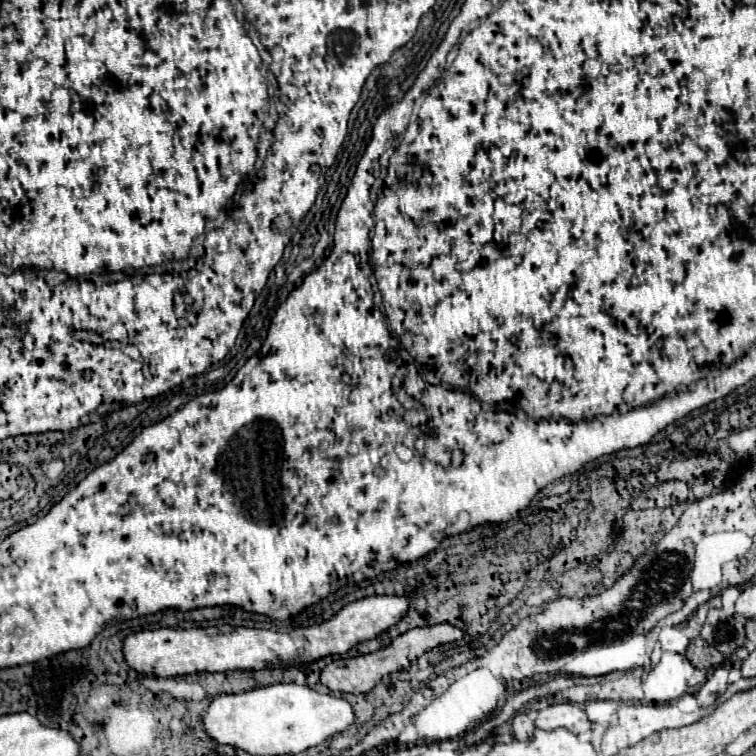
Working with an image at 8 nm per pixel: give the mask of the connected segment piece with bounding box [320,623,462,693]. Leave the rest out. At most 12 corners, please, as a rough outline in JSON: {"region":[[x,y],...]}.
{"region":[[452,625],[408,629],[388,647],[334,659],[320,683],[368,693],[424,651],[462,637]]}

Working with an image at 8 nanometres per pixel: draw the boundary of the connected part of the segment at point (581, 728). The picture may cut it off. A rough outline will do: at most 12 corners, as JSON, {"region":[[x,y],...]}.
{"region":[[552,703],[536,715],[534,725],[544,731],[558,727],[570,733],[590,731],[580,705]]}

